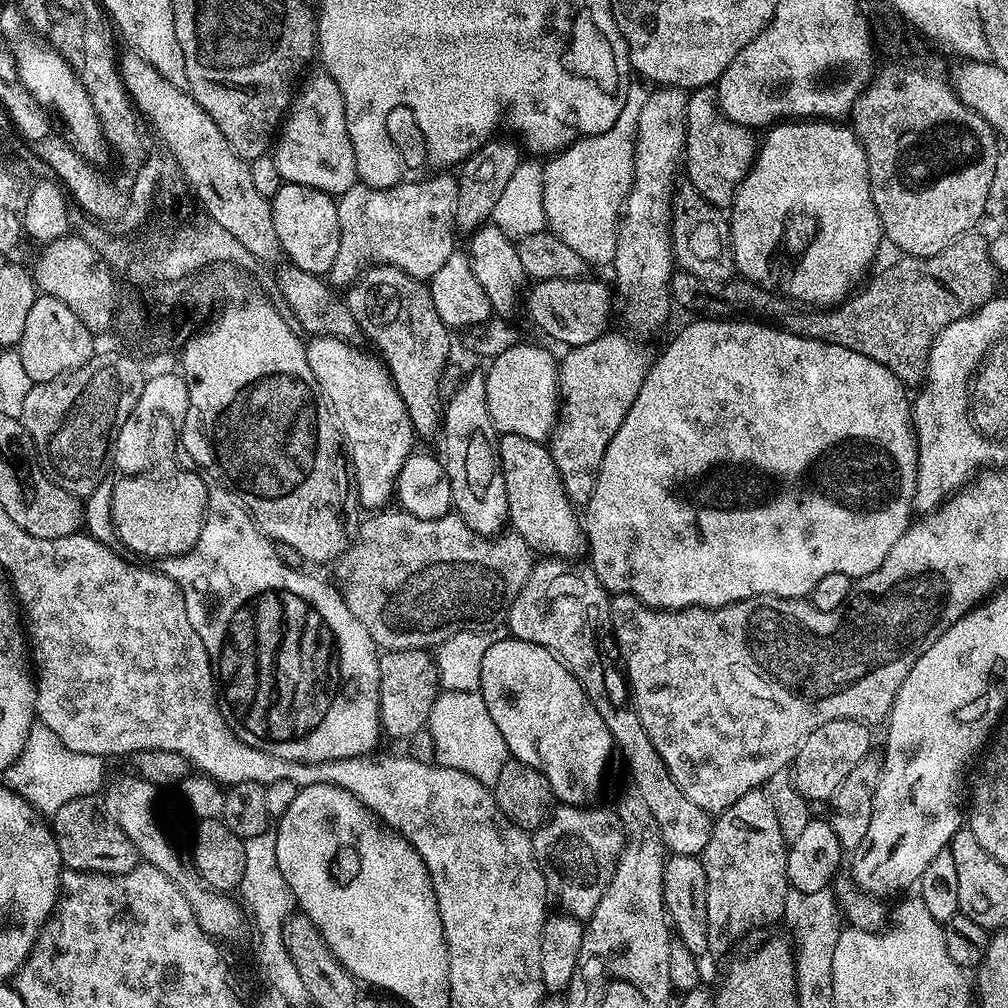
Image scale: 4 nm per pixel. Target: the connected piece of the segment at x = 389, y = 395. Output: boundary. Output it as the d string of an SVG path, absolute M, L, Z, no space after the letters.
M317 337L307 341L308 361L310 370L314 370L314 378L320 387L321 397L332 410L336 427L346 445L347 455L350 457L350 468L354 473L354 488L360 491L360 500L371 510L385 507L387 500L391 501L396 487L396 476L402 470L406 458L413 455L412 440L414 433L412 423L408 417L406 406L392 384L392 378L387 371L375 360L362 356L347 341Z

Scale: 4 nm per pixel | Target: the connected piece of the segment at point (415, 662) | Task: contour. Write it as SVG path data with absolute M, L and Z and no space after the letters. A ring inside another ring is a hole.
M407 648L401 652L384 650L379 653L378 659L380 662L380 727L383 735L404 740L407 736L423 733L436 697L441 691L433 653L423 648Z

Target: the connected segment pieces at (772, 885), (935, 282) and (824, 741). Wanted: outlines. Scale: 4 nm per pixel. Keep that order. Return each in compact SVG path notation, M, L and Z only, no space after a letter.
M763 787L742 794L734 806L715 817L710 842L702 854L706 870L706 922L713 945L774 920L783 921L788 882L788 844L774 814L774 802Z
M973 230L959 236L937 256L904 256L897 264L882 269L876 277L873 275L859 291L849 295L848 299L841 300L835 306L793 306L788 297L782 296L778 292L766 290L741 276L725 281L717 287L715 291L717 293L711 295L706 292L705 281L683 270L673 273L669 283L669 293L677 307L697 307L700 310L706 310L707 315L720 318L739 314L755 314L773 325L783 326L787 331L793 332L795 336L830 342L834 346L846 346L846 350L866 354L866 358L874 358L874 362L886 366L886 370L893 372L901 384L920 386L923 385L924 377L928 374L928 355L936 340L936 335L942 330L946 330L946 326L950 326L950 322L958 322L958 318L966 318L971 312L979 310L987 300L991 300L997 295L996 276L998 277L998 270L992 264L988 249L989 243L987 235L984 237L980 230Z
M835 720L823 724L814 734L810 734L794 761L794 779L801 794L810 802L831 801L834 790L846 782L850 770L854 770L873 751L872 736L868 732L871 731L867 724L853 720Z

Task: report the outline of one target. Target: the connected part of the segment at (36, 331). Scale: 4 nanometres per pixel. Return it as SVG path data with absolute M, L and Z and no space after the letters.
M37 295L34 306L30 306L30 314L26 318L26 330L22 330L22 338L18 345L23 368L32 379L33 384L50 382L50 378L61 376L64 372L82 366L94 354L92 348L94 334L78 322L78 314L53 296Z

